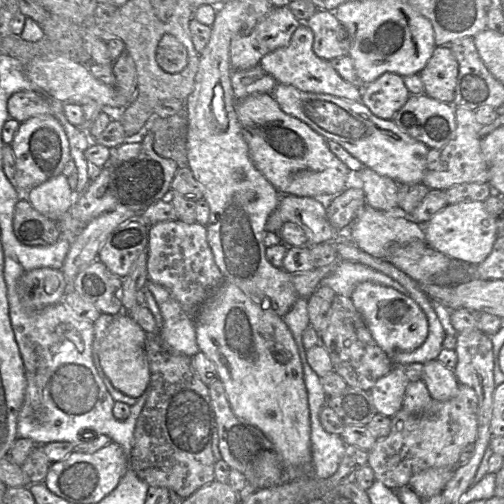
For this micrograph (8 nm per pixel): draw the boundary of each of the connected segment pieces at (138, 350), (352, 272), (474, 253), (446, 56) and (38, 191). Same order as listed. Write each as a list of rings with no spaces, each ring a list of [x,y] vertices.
[[[126,312],[113,316],[114,319],[100,344],[100,365],[116,389],[130,397],[138,398],[147,390],[150,382],[149,364],[145,352],[147,333]]]
[[[338,260],[334,264],[333,271],[320,281],[319,286],[329,286],[335,294],[350,297],[355,287],[365,281],[407,294],[404,287],[393,278],[363,264],[346,260]]]
[[[460,202],[446,205],[423,225],[425,242],[447,257],[481,264],[491,253],[497,237],[498,221],[485,208],[484,202]]]
[[[439,46],[419,73],[424,94],[440,102],[452,104],[458,76],[458,62],[449,46]]]
[[[59,174],[22,194],[41,214],[56,219],[68,213],[76,198],[68,178]]]

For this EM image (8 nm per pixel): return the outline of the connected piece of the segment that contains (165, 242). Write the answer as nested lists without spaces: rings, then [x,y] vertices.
[[[168,220],[148,227],[147,273],[148,280],[166,288],[193,321],[203,305],[224,282],[207,241],[206,225],[198,222],[187,224],[180,220]]]

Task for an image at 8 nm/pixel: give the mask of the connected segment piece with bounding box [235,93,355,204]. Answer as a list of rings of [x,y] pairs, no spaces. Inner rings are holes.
[[[254,93],[236,100],[235,111],[253,164],[281,195],[320,198],[327,202],[355,180],[327,146],[327,140],[303,121],[286,114],[272,94]]]

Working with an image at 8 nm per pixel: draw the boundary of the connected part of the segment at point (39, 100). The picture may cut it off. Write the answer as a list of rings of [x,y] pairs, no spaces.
[[[23,90],[13,94],[8,99],[8,114],[22,123],[31,117],[52,114],[47,98],[35,91]]]

